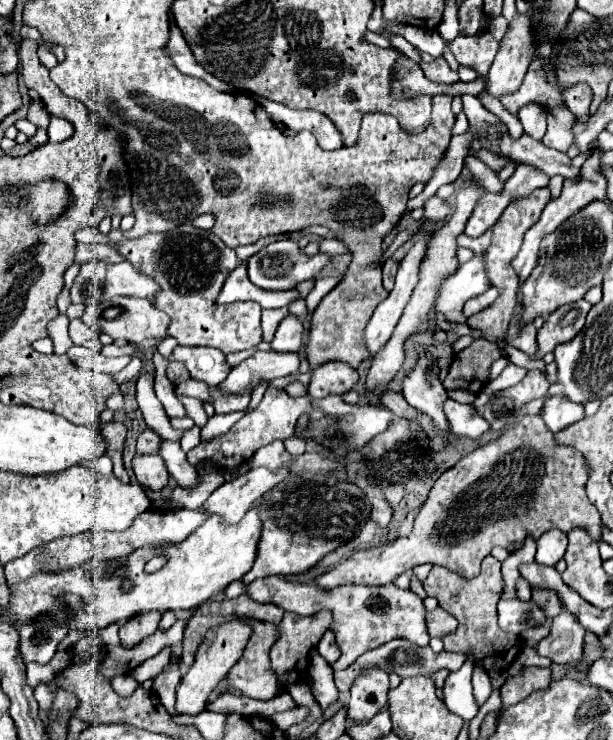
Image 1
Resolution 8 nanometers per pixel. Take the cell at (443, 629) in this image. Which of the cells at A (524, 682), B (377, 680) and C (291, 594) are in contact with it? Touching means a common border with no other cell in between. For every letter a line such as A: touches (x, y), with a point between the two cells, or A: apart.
A: apart
B: apart
C: touches (426, 626)

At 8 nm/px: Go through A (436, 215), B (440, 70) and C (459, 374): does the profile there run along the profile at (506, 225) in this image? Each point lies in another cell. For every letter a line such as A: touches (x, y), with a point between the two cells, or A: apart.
A: apart
B: apart
C: touches (490, 339)

